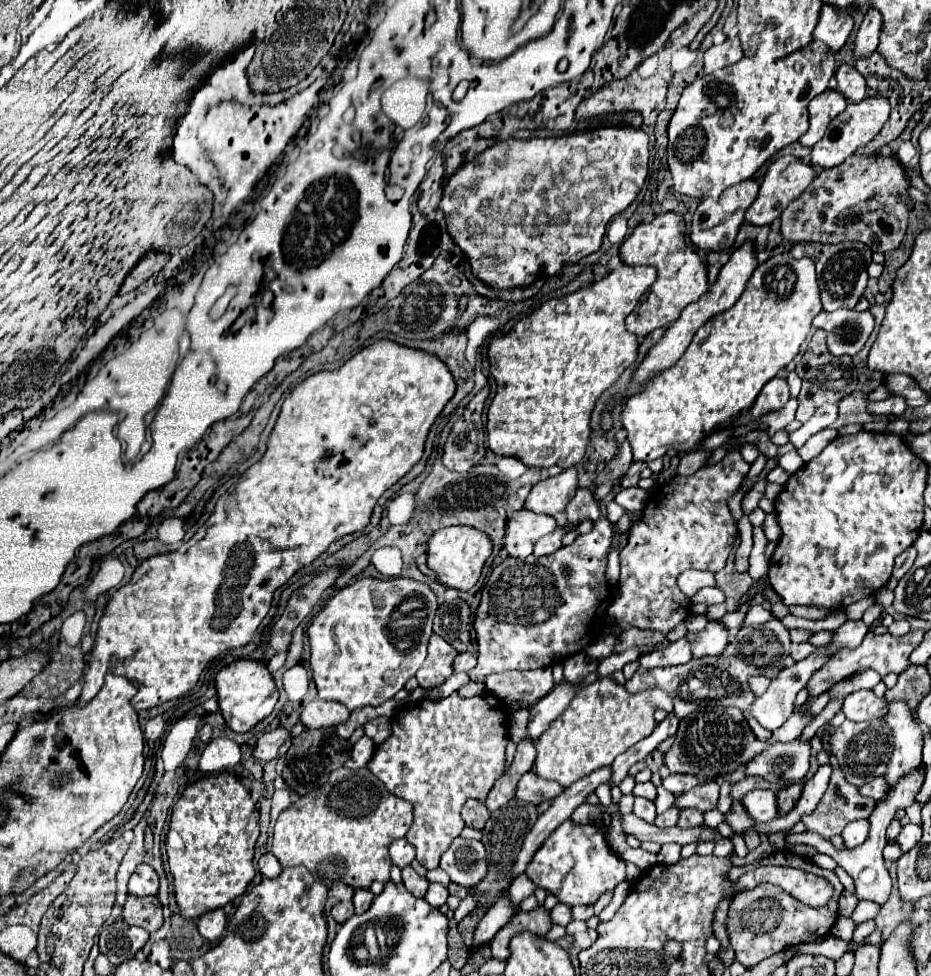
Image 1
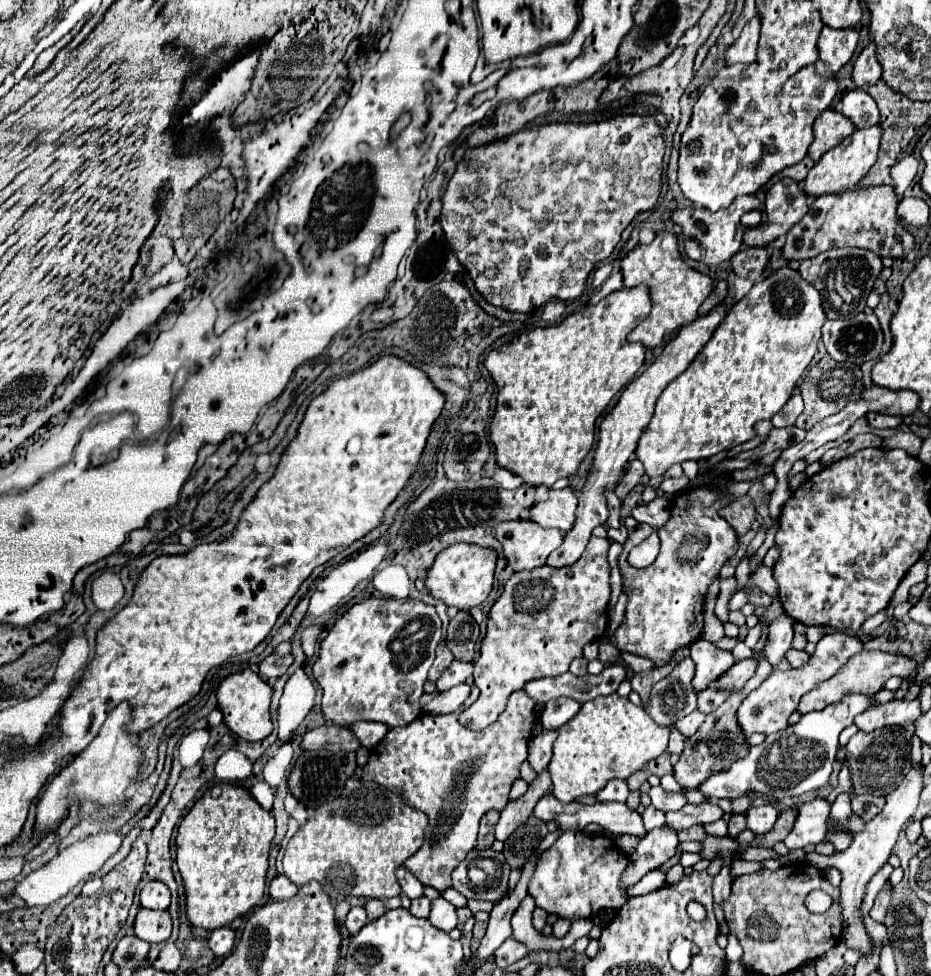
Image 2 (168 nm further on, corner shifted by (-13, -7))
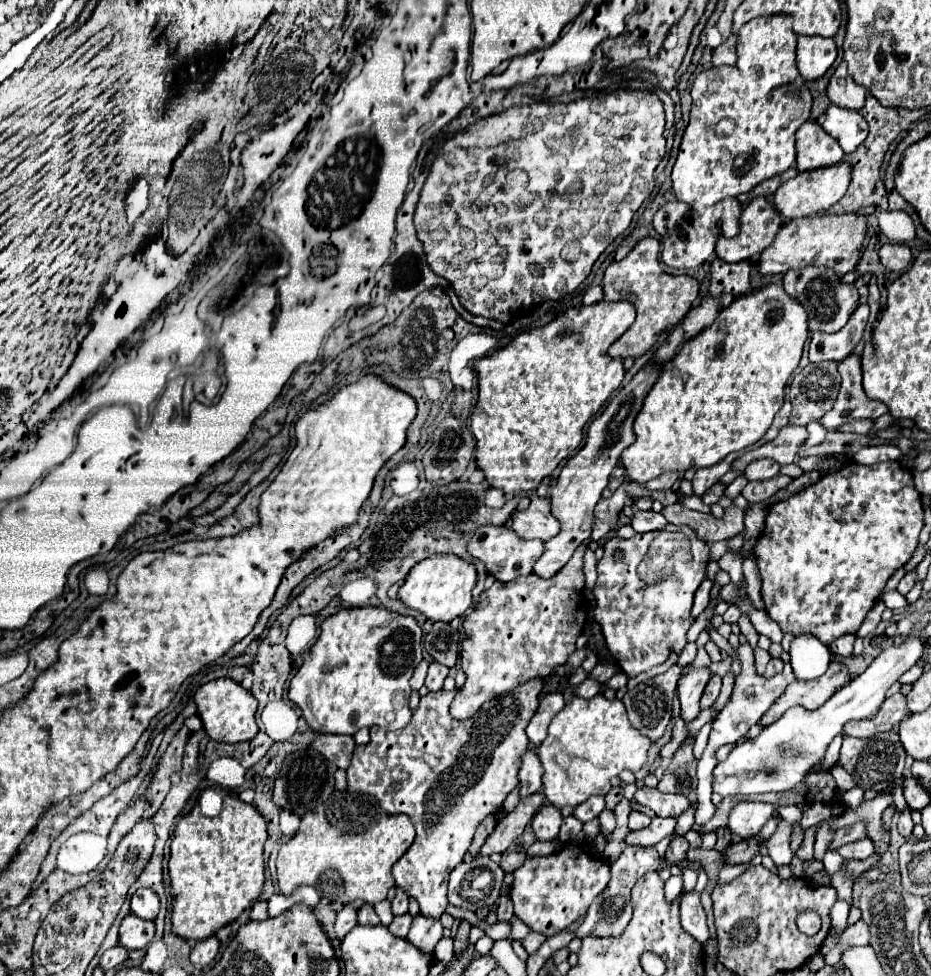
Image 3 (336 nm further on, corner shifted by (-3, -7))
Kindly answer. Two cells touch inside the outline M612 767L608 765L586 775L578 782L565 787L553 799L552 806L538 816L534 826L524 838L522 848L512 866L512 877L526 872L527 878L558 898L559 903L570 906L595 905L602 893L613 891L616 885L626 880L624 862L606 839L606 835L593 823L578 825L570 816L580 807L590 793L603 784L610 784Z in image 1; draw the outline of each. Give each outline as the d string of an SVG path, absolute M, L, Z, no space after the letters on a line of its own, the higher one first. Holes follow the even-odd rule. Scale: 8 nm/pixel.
M611 765L597 769L570 787L565 787L564 791L553 799L552 806L538 816L536 823L524 838L522 848L512 866L512 877L525 872L534 852L542 846L542 842L547 839L547 836L563 821L570 818L575 809L580 807L584 801L586 802L586 798L590 793L594 793L597 787L610 784L612 774Z
M571 818L558 825L542 846L534 852L525 872L534 882L535 888L541 887L558 898L559 903L570 906L595 905L602 893L613 891L616 885L626 880L624 862L606 839L606 835L593 823L578 825Z

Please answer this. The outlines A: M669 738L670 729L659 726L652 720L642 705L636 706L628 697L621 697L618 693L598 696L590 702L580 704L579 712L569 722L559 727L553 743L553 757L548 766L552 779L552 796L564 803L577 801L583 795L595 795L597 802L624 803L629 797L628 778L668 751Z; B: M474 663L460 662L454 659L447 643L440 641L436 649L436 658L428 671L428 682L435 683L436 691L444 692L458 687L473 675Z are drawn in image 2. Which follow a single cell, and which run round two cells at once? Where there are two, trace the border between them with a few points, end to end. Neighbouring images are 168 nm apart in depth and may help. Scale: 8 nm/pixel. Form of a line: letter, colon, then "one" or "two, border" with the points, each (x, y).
A: two, border (626, 781), (614, 778), (595, 795)
B: two, border (453, 658), (438, 676), (435, 683)

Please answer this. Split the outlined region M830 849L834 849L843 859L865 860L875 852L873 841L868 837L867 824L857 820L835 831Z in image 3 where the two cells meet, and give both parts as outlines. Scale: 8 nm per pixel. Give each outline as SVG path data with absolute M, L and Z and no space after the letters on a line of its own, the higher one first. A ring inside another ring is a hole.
M857 820L851 825L845 825L835 831L833 842L830 844L830 849L837 849L839 846L849 844L852 842L858 842L858 840L864 840L868 838L867 824L862 820Z
M864 838L864 840L858 840L858 842L852 842L849 844L844 844L843 846L839 846L839 848L835 849L837 853L842 856L843 859L851 859L851 860L865 860L872 856L875 852L875 846L873 845L873 841L868 838Z

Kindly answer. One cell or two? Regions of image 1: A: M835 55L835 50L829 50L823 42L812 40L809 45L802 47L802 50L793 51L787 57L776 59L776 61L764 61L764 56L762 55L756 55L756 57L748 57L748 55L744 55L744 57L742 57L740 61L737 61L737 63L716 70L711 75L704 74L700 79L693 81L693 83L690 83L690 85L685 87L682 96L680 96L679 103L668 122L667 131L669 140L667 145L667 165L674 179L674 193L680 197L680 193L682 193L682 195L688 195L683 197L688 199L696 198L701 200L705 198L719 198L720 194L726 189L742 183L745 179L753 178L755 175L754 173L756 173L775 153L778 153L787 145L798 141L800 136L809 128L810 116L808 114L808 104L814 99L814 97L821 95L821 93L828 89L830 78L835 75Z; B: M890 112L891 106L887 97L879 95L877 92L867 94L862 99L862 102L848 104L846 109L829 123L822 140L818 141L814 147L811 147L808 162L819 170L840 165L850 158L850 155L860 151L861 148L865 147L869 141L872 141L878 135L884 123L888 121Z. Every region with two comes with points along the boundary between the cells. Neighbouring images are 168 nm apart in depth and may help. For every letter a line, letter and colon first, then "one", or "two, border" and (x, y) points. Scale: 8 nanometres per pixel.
A: one
B: one

